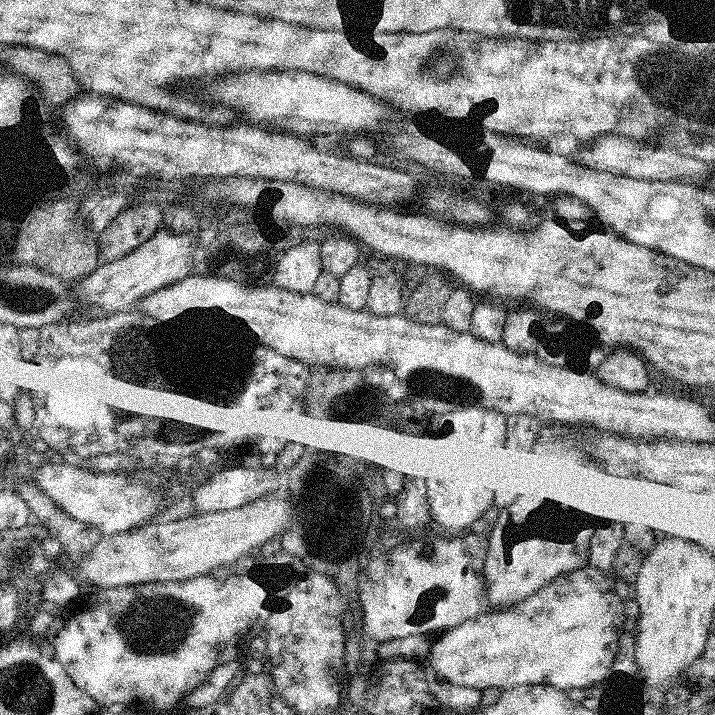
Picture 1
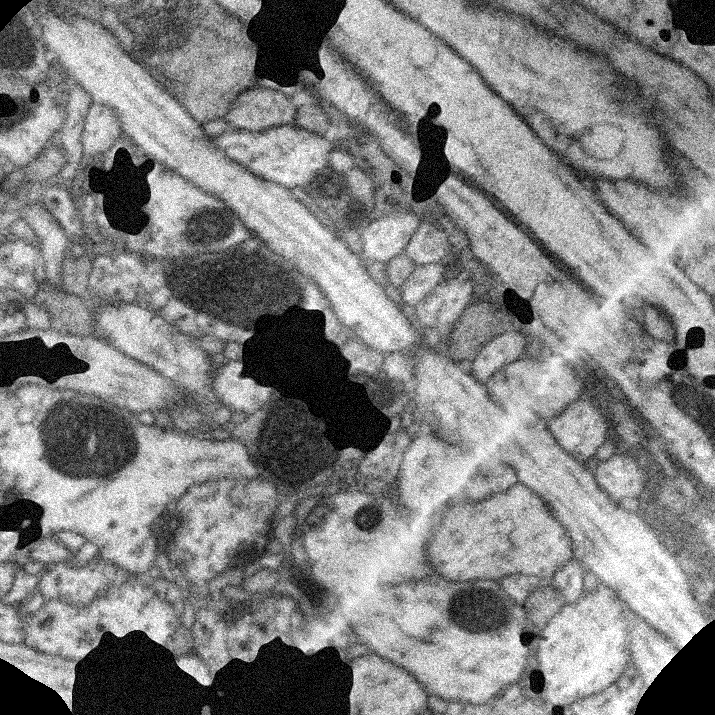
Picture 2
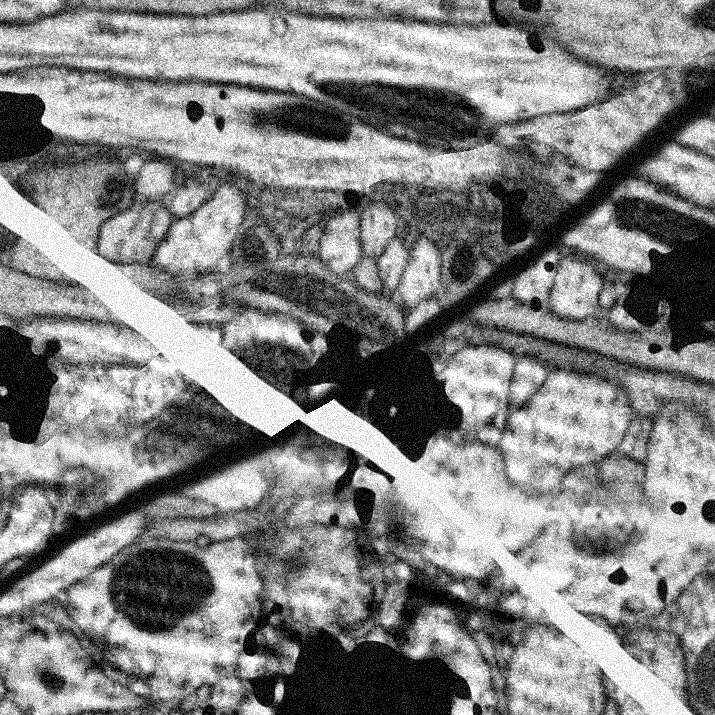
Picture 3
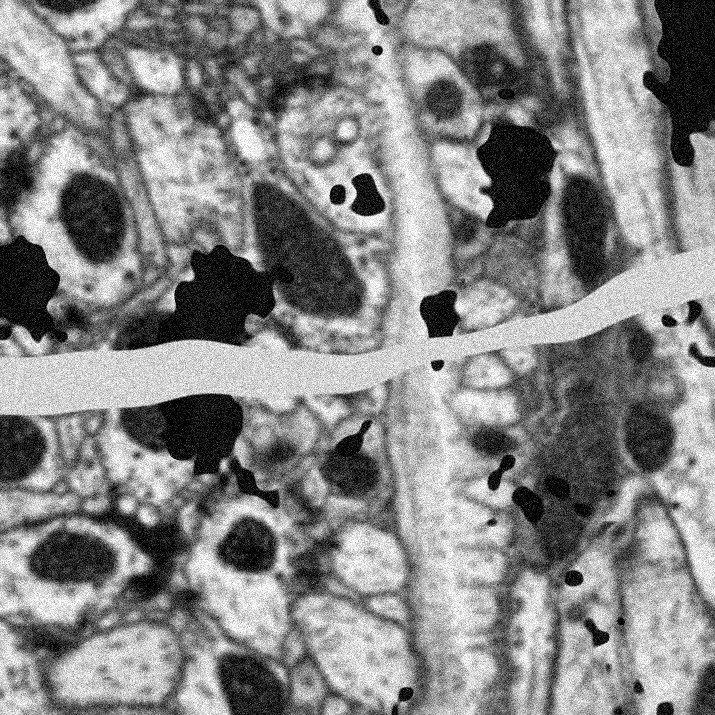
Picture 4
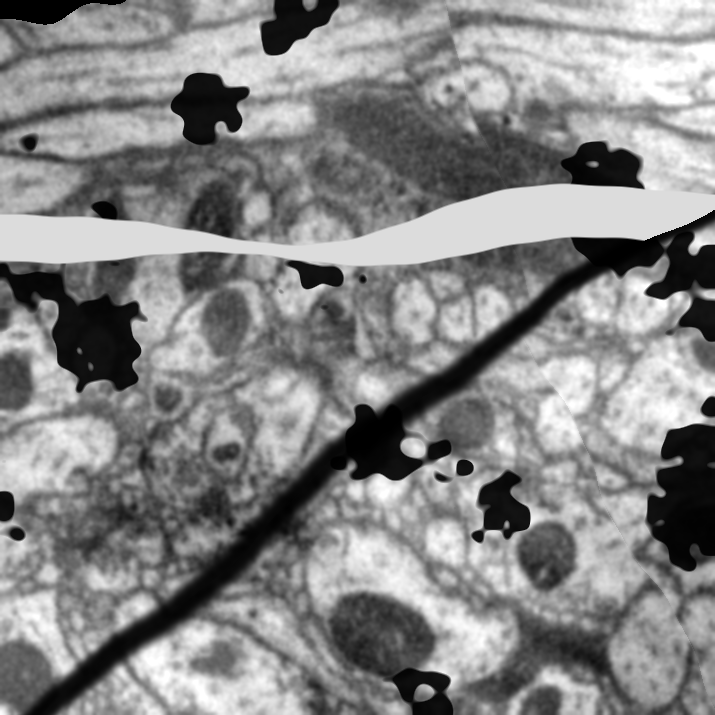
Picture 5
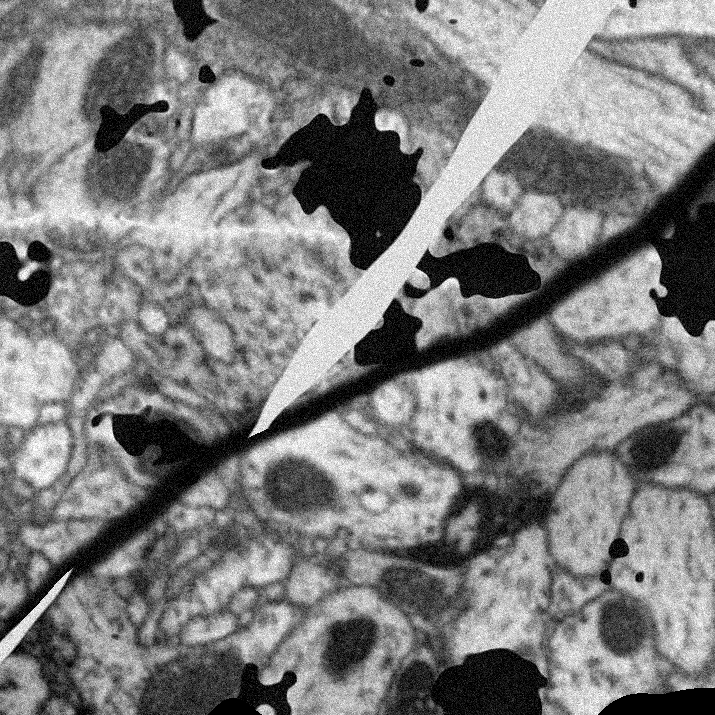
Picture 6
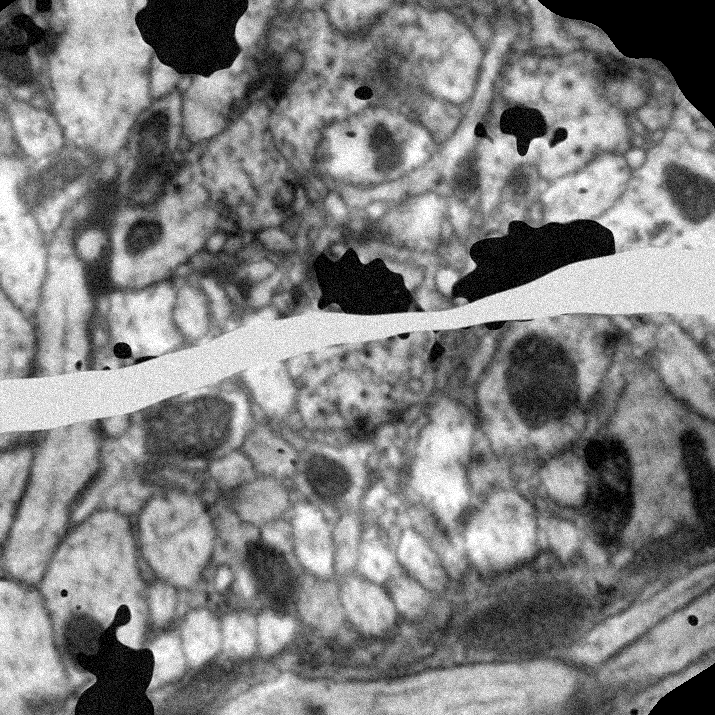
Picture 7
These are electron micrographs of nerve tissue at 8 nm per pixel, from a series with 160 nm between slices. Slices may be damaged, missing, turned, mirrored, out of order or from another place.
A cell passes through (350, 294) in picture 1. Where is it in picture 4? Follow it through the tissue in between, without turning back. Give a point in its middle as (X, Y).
(487, 371)

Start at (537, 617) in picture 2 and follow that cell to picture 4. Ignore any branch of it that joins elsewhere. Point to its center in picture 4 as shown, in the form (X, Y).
(309, 689)

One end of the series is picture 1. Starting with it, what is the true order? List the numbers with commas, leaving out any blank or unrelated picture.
1, 2, 3, 4, 5, 6, 7

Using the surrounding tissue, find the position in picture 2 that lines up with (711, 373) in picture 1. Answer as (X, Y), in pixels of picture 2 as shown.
(680, 535)

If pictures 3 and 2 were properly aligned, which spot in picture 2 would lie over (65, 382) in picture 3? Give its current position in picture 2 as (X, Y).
(162, 180)

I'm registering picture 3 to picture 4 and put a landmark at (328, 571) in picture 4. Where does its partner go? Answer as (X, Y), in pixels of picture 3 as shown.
(492, 407)

